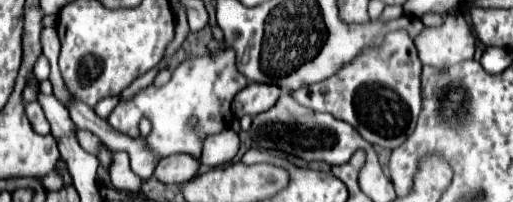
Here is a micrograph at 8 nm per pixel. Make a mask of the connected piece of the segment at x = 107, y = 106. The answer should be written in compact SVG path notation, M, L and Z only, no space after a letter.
M107 97L107 99L103 99L103 101L99 101L97 103L97 109L95 109L95 113L97 115L101 115L103 119L107 119L107 115L113 111L113 107L119 103L119 97Z

